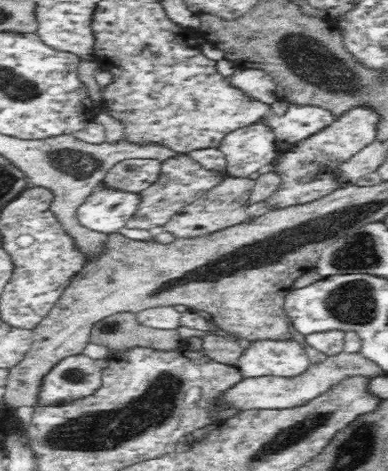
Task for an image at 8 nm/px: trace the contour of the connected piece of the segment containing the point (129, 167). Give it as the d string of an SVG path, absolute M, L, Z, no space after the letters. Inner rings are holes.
M156 158L122 160L109 169L100 188L138 194L157 180L161 164L162 161Z

